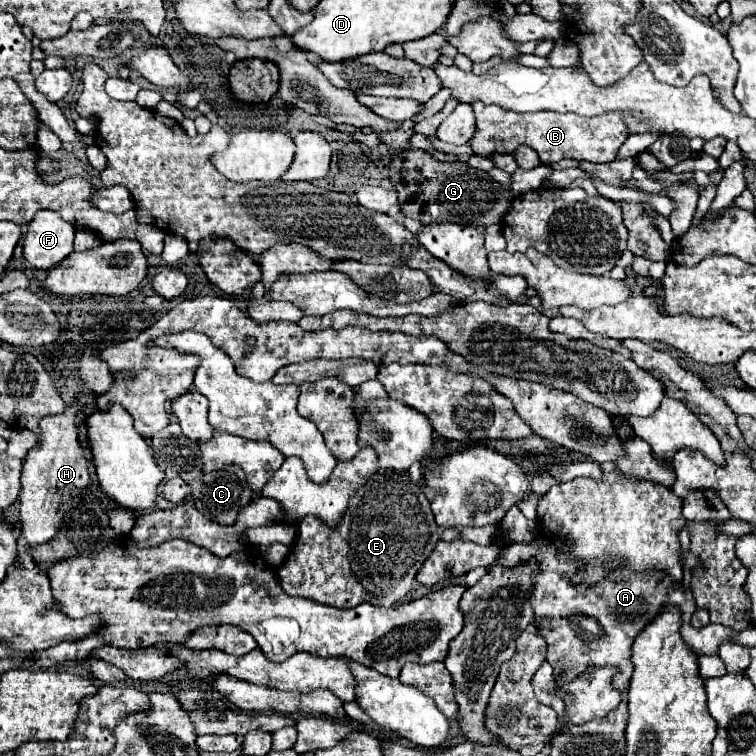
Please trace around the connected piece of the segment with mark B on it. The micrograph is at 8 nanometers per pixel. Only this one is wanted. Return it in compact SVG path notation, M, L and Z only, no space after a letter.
M474 101L472 109L476 115L476 131L474 137L468 141L468 145L480 157L514 153L520 145L528 145L540 155L540 159L546 165L558 163L562 159L610 163L614 161L618 147L628 137L626 123L622 121L622 117L618 117L618 113L606 113L600 117L582 117L576 113L552 113L552 111L514 113L502 107L484 105L482 101Z

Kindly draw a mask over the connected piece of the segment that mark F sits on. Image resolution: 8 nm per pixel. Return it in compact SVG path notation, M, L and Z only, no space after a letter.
M38 211L24 237L24 259L36 269L52 269L74 249L74 227L54 211Z

